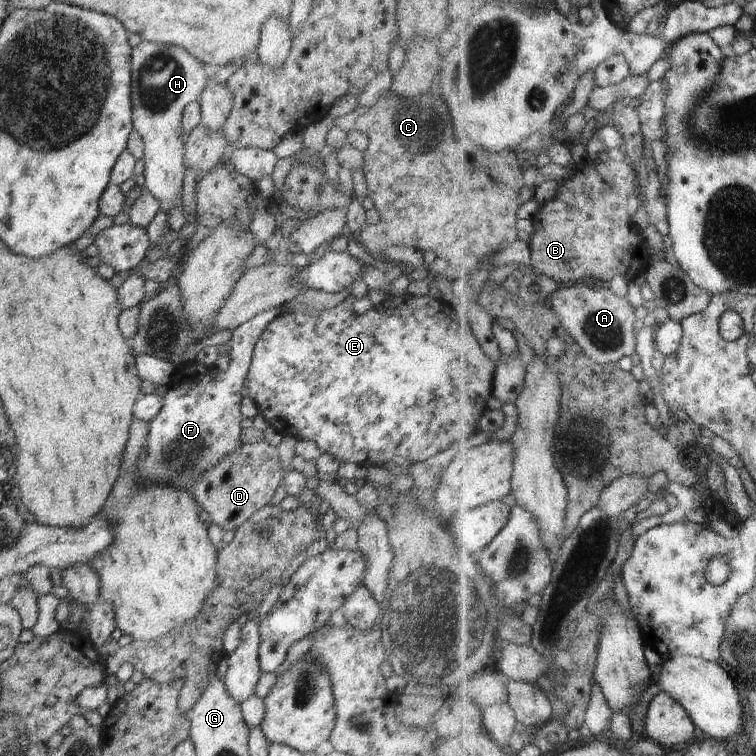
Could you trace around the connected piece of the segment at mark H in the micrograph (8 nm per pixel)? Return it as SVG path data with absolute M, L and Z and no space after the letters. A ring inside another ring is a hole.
M142 42L132 50L131 54L131 86L132 86L132 124L140 134L144 149L144 188L160 202L162 212L172 210L172 206L181 203L182 183L186 166L184 164L181 118L184 108L197 101L208 82L210 69L200 60L192 58L188 50L176 46L160 46L152 42Z

